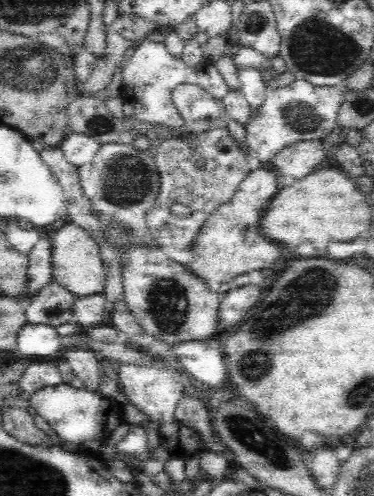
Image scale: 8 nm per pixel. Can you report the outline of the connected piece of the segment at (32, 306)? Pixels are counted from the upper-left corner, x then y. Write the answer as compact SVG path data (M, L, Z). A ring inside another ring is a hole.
M50 279L25 304L27 323L46 324L54 328L70 323L73 321L73 305L77 297L55 279Z

